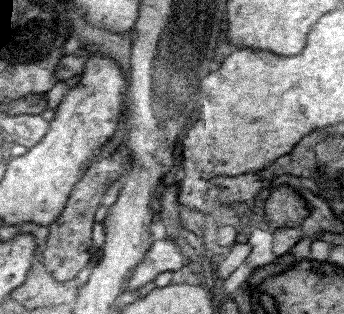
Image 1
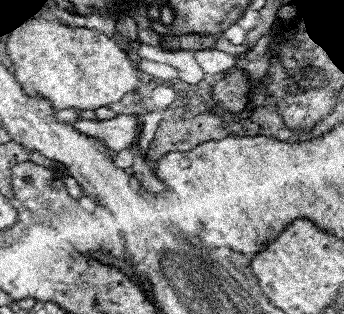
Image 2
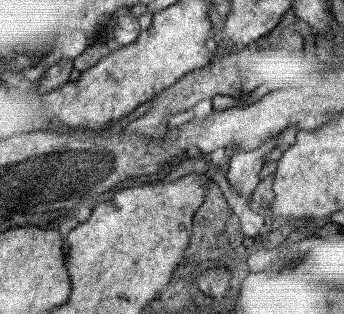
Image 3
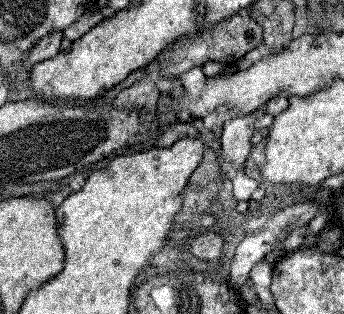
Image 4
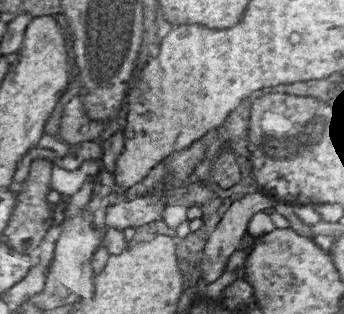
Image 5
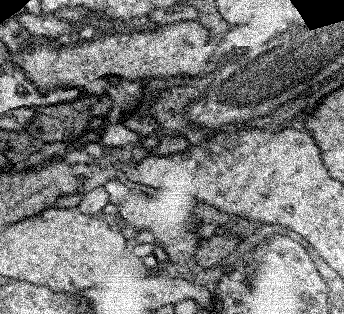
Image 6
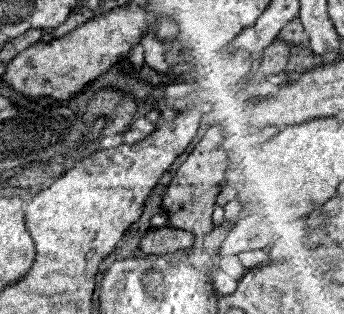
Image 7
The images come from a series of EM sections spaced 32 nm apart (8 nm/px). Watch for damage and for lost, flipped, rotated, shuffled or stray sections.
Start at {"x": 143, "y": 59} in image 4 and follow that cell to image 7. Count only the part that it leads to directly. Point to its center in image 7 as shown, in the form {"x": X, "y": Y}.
{"x": 60, "y": 69}

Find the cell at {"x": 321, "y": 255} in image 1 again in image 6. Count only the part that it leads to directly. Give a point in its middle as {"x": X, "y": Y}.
{"x": 186, "y": 309}

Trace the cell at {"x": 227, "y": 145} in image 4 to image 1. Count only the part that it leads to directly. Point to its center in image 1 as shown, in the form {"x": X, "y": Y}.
{"x": 163, "y": 255}

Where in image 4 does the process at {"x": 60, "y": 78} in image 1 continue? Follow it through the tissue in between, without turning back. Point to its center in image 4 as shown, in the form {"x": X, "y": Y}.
{"x": 49, "y": 46}

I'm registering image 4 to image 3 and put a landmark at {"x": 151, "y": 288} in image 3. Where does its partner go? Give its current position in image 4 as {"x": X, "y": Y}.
{"x": 146, "y": 254}

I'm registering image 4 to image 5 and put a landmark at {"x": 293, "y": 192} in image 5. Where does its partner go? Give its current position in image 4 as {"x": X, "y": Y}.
{"x": 234, "y": 308}

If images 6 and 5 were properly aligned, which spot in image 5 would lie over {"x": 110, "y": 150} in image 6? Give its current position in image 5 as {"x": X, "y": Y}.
{"x": 83, "y": 196}

